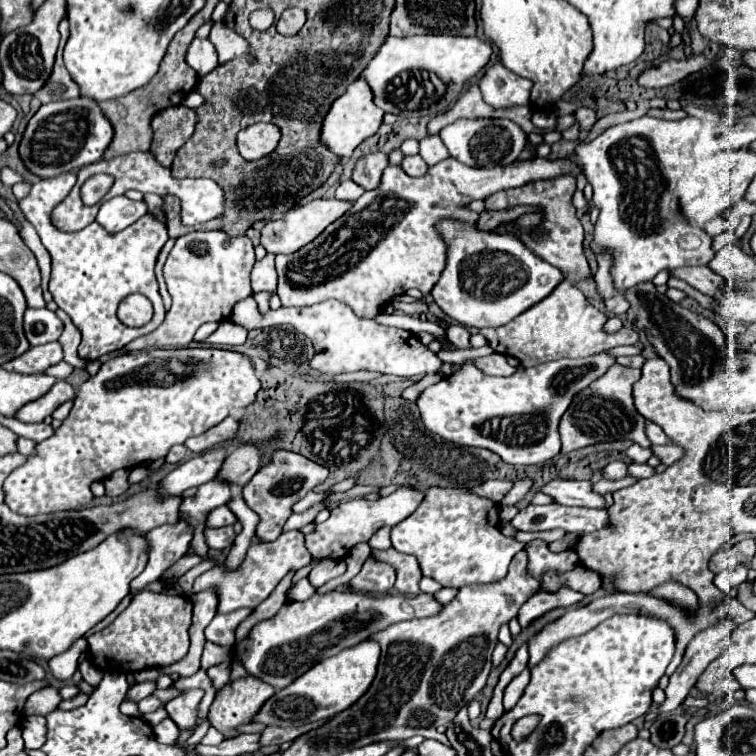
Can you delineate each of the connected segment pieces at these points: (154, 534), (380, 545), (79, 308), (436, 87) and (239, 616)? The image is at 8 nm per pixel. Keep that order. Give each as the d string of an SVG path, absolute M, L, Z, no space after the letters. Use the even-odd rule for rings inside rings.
M179 517L179 521L173 525L161 525L149 531L147 533L147 539L151 545L149 561L145 571L137 579L133 579L131 591L141 591L145 585L157 581L167 567L171 567L177 559L181 559L189 549L193 531L195 529L187 525L183 517Z
M383 527L379 529L371 539L369 539L369 547L371 549L389 549L391 547L391 541L389 541L389 527Z
M65 173L53 179L41 179L31 187L31 193L19 201L19 209L25 219L35 227L41 237L41 243L51 255L51 281L49 291L53 301L63 309L75 327L81 331L79 357L83 359L99 359L105 353L117 351L131 343L137 337L143 337L155 331L165 317L165 307L159 295L157 279L155 279L155 261L169 235L167 229L151 215L143 215L131 227L119 233L105 231L97 221L87 225L77 233L63 233L51 225L51 209L59 205L69 189L75 185L75 173ZM131 293L145 295L153 307L153 319L143 327L127 327L117 319L117 305Z
M387 37L361 77L367 79L375 93L375 103L385 113L395 113L399 117L433 117L445 113L459 99L467 83L489 63L491 55L491 43L479 37Z
M237 609L233 613L221 615L217 613L211 621L211 625L205 629L207 641L221 645L221 647L231 647L235 643L235 629L237 625L251 613L251 609Z

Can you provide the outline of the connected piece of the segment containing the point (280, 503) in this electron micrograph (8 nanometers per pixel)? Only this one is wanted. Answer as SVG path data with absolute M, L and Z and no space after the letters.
M275 451L271 461L267 465L263 465L263 469L259 469L259 473L255 473L255 477L251 477L251 481L243 487L243 493L241 493L245 503L259 515L255 537L265 543L275 541L283 533L283 525L289 519L289 515L293 513L291 507L301 497L305 497L311 489L321 485L327 479L327 475L329 475L329 469L309 461L307 457L303 457L299 453Z

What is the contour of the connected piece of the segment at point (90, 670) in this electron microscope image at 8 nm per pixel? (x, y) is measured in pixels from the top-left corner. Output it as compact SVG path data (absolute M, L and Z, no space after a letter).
M89 659L79 665L79 671L81 671L81 675L83 675L83 681L87 681L87 683L93 685L93 687L95 687L95 685L101 681L101 677L103 677L103 673L101 673Z

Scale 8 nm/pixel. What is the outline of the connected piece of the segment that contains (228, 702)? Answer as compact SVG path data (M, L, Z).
M255 677L229 683L225 689L219 691L219 695L215 697L209 709L211 725L225 739L237 737L239 735L237 727L251 723L253 717L263 707L263 703L273 693L275 689L271 689L271 685L263 685L263 681L255 681Z

